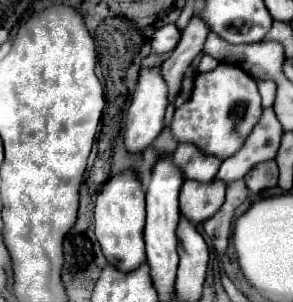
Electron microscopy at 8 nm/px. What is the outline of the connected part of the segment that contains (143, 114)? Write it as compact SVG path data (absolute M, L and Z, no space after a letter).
M160 68L142 70L138 88L128 108L124 130L124 146L130 154L146 150L164 128L166 112L166 84L162 82Z

